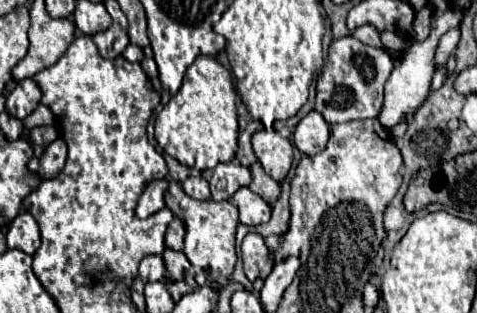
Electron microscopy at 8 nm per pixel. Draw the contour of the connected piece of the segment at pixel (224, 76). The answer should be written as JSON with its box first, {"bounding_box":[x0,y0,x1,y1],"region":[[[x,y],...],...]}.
{"bounding_box":[156,56,238,170],"region":[[[198,56],[194,64],[186,70],[184,84],[178,90],[178,94],[162,108],[162,112],[156,116],[156,142],[158,146],[176,158],[180,164],[196,170],[212,170],[222,162],[232,162],[234,154],[238,150],[238,112],[236,112],[236,90],[232,82],[232,74],[216,62],[212,56]]]}

